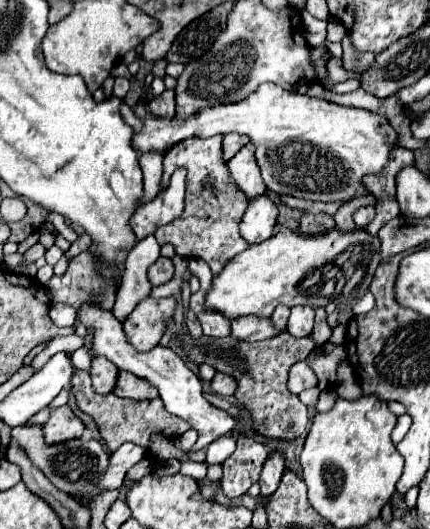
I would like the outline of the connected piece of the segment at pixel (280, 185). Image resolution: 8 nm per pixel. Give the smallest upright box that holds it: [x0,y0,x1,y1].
[132,83,392,201]

